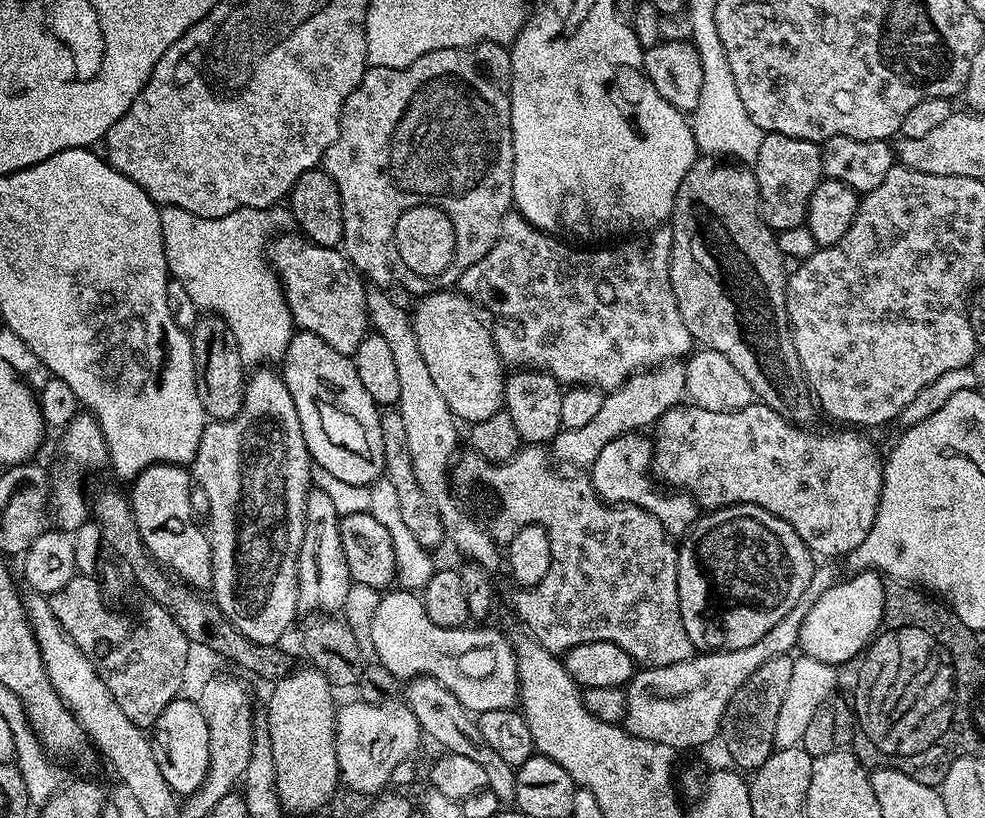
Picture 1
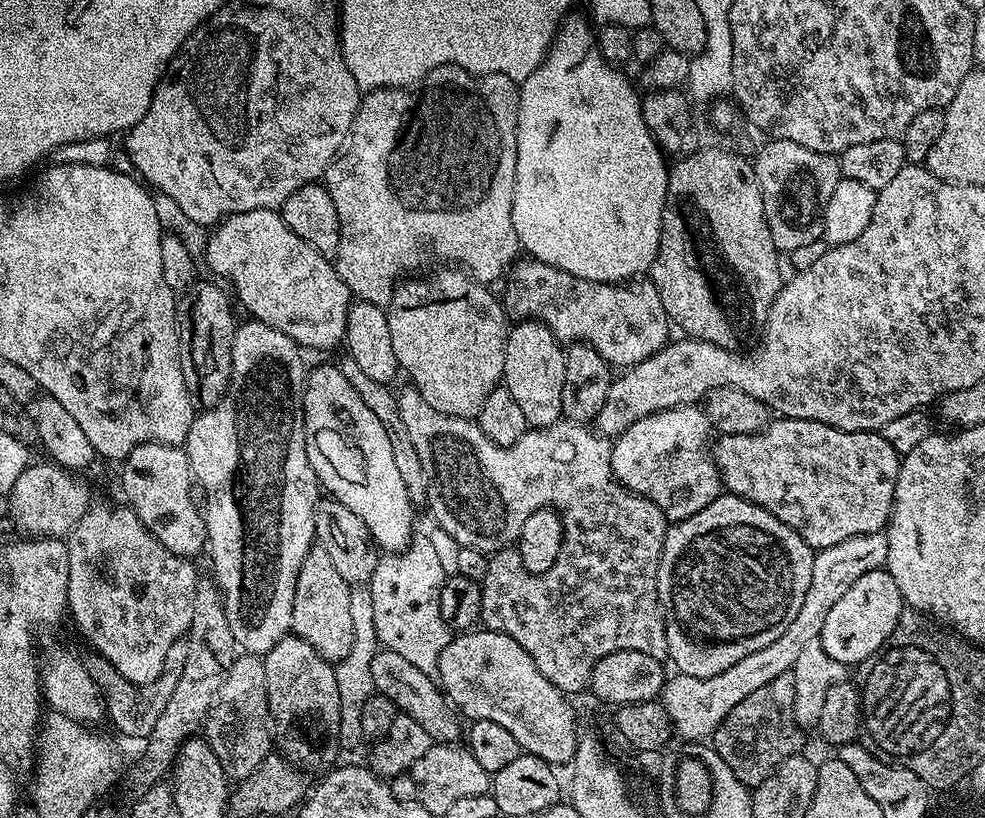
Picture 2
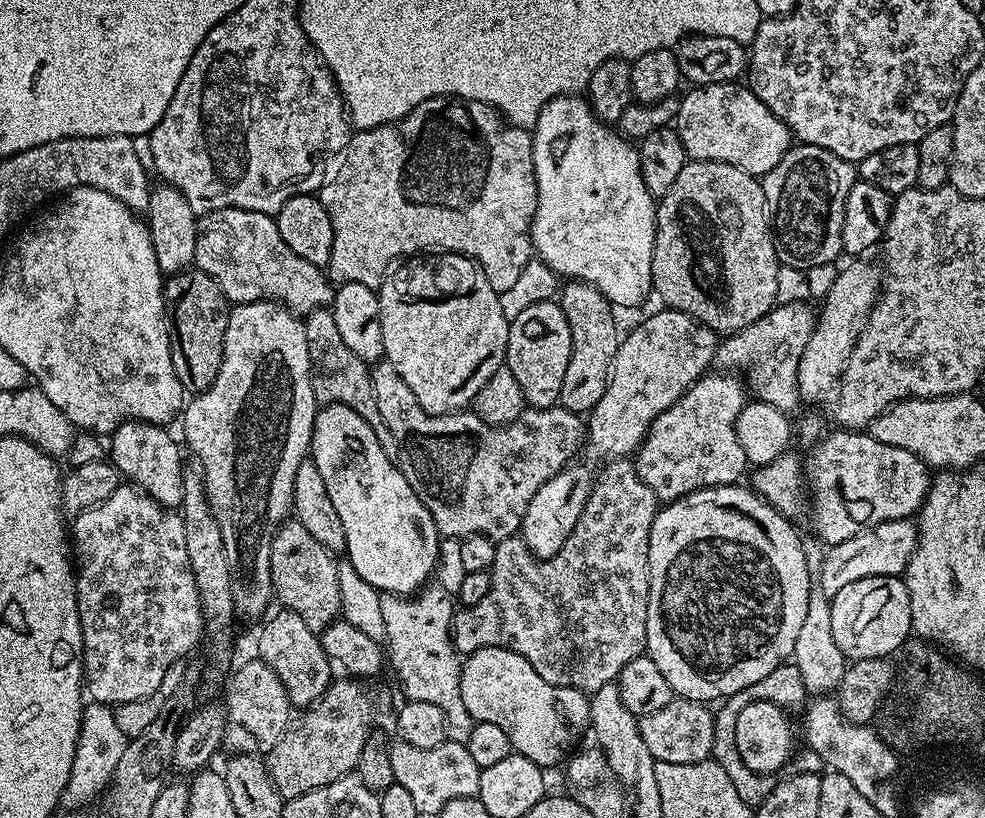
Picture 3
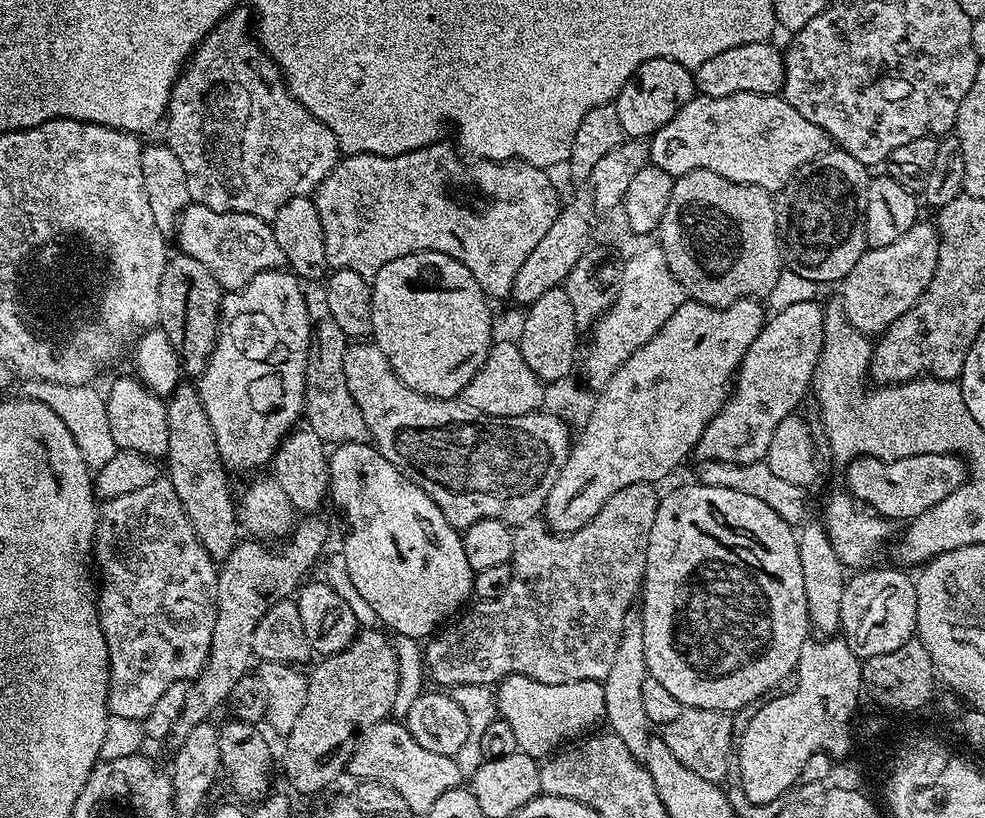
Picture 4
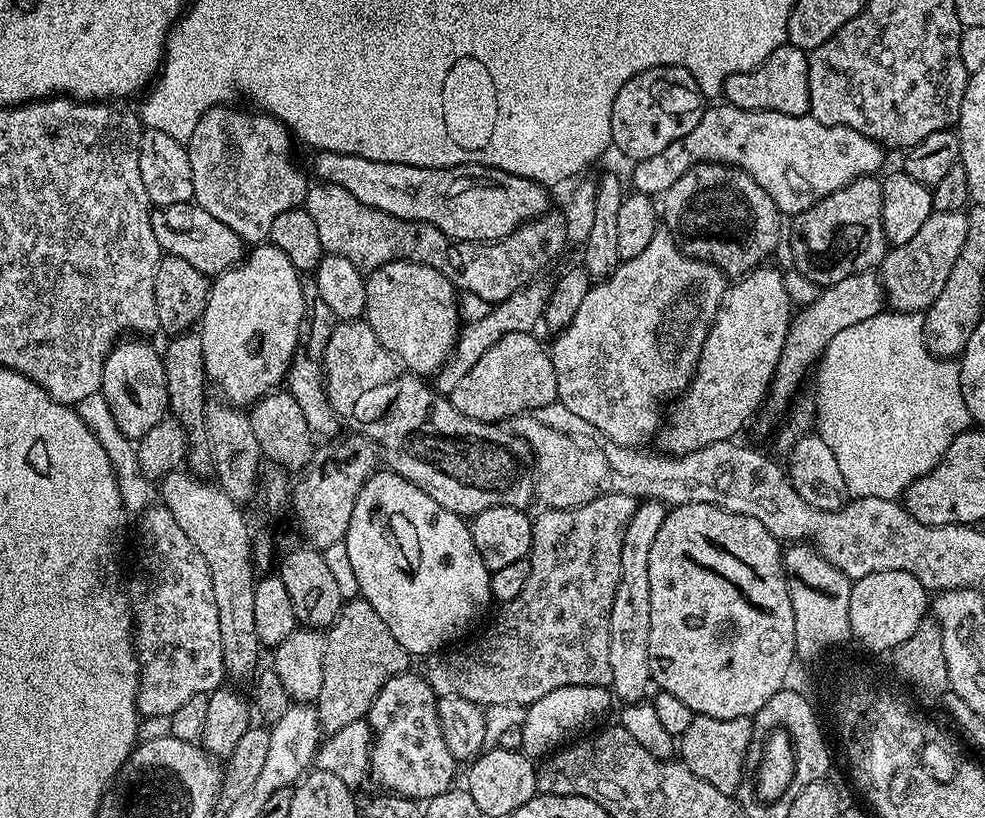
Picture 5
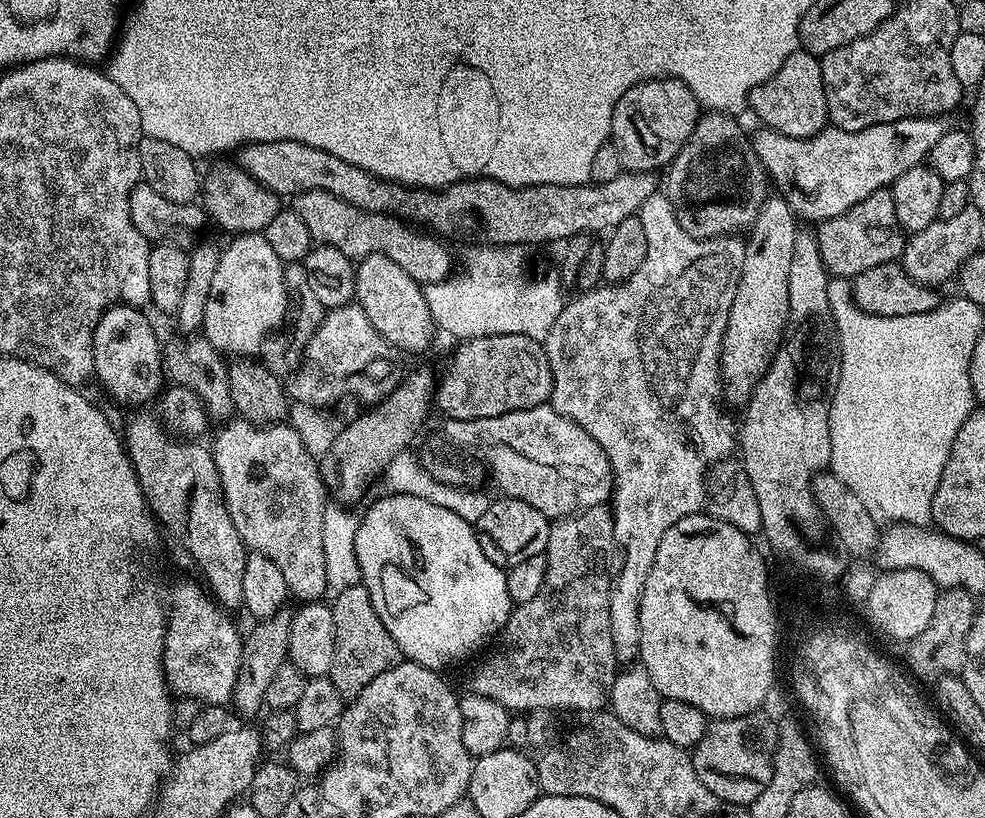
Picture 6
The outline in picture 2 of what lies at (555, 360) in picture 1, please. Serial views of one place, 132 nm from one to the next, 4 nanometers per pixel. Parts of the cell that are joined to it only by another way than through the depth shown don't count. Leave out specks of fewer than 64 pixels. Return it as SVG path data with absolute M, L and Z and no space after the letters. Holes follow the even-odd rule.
M524 258L524 261L518 264L511 269L507 277L508 289L505 290L504 296L502 292L502 303L505 309L520 320L537 320L539 324L544 324L561 345L581 342L588 344L594 350L598 350L598 354L602 354L602 358L609 366L623 370L650 358L658 349L669 343L670 321L662 306L662 298L658 298L658 290L652 285L651 279L637 278L619 286L599 284L566 274L541 260Z

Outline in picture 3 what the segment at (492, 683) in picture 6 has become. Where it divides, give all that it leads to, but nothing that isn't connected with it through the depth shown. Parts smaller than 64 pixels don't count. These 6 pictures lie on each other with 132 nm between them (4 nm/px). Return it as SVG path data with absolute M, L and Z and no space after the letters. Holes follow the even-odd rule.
M628 458L607 461L604 473L595 477L588 504L578 526L566 538L566 546L549 560L538 560L520 535L499 541L490 569L490 590L486 598L469 608L461 607L452 618L452 646L467 656L486 646L498 646L522 654L546 682L563 688L577 688L591 694L613 683L622 666L638 658L646 648L646 610L650 574L648 539L658 511L650 486L638 478L635 463Z

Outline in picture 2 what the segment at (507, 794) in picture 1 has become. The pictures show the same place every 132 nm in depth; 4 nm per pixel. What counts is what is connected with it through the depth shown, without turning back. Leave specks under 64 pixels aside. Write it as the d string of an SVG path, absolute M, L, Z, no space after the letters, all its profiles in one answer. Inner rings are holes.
M381 647L374 654L374 660L370 662L370 678L374 678L376 692L390 698L390 702L394 702L396 709L403 715L414 718L414 722L418 722L418 726L422 726L422 730L430 734L432 741L456 742L461 739L462 724L460 728L461 717L457 709L444 695L437 681L429 673L414 666L409 659L402 658L394 650Z

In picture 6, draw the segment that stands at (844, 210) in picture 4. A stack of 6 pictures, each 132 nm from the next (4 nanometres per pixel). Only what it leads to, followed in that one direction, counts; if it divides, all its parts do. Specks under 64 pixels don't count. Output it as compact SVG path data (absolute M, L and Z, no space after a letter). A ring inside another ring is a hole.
M888 188L874 190L870 198L862 198L858 206L850 206L840 216L819 221L814 235L826 270L836 278L855 278L870 266L899 261L904 255L906 233L894 210L894 198Z

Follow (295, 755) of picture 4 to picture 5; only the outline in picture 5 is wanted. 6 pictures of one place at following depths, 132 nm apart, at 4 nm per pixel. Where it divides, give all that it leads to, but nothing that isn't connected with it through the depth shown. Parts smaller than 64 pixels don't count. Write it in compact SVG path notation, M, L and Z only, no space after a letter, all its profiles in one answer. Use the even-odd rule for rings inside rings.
M363 598L344 600L336 623L327 629L324 636L322 690L314 702L321 729L328 734L334 733L355 720L365 719L374 698L378 698L378 690L382 690L382 686L386 686L386 682L390 682L390 678L394 678L399 672L409 671L408 660L410 661L410 653L400 645L398 638L394 638L394 634L390 634L386 622L378 618L378 610L374 610L370 602L366 602Z

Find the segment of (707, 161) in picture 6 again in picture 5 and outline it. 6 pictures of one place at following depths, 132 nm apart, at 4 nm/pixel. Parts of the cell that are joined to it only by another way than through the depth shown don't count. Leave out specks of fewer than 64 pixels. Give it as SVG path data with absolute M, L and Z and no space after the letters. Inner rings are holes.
M695 164L662 197L662 224L674 242L690 258L698 258L718 266L725 277L739 278L761 267L764 260L780 244L780 219L782 213L776 203L754 182L750 173L730 164Z

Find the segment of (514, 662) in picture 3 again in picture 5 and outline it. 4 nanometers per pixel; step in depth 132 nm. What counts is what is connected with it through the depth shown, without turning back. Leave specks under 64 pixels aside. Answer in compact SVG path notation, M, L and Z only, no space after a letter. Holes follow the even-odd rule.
M564 686L551 690L538 702L527 705L525 722L520 726L524 755L529 758L547 757L553 750L559 749L565 742L580 734L575 732L582 731L587 724L592 724L599 716L606 715L611 704L614 704L614 697L607 687Z

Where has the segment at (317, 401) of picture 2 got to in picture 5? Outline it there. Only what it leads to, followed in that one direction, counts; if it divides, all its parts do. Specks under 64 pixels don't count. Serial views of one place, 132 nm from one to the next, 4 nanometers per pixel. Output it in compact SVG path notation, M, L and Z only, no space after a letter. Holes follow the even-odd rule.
M377 470L365 482L362 490L358 490L358 502L354 502L354 512L350 514L350 526L346 530L342 542L346 546L346 554L350 558L350 566L354 566L354 578L358 578L360 596L366 602L370 602L370 606L374 606L374 610L378 610L378 618L382 618L382 622L386 622L390 634L394 634L394 638L398 638L400 645L413 657L427 658L432 653L439 653L445 646L451 645L453 643L451 640L455 636L462 635L467 630L468 623L487 604L491 605L493 603L492 573L488 571L488 567L482 562L482 554L478 554L478 550L474 546L472 530L466 523L465 517L446 510L446 506L434 502L434 498L430 498L430 494L426 494L418 486L414 486L406 478L402 478L397 472Z

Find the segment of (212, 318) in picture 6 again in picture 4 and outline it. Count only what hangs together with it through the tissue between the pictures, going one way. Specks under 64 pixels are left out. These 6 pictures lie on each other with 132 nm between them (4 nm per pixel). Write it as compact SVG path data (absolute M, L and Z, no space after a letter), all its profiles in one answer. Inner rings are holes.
M273 270L271 272L263 272L254 278L250 278L250 282L246 282L246 286L229 291L220 302L220 331L216 337L216 349L213 350L212 356L208 359L208 364L204 368L204 372L198 377L198 387L200 389L200 397L202 398L202 406L206 410L206 418L210 418L210 427L214 430L214 438L218 444L218 454L225 469L229 473L235 472L252 472L255 468L271 465L280 441L297 427L296 419L301 419L304 410L304 383L306 382L306 362L308 361L308 347L312 341L312 327L310 326L310 318L306 314L306 302L304 301L304 290L301 281L297 279L291 271Z

